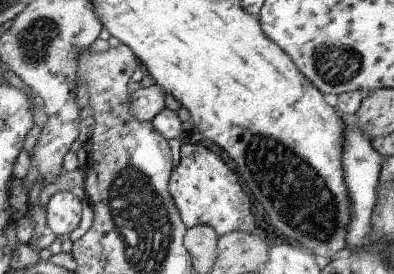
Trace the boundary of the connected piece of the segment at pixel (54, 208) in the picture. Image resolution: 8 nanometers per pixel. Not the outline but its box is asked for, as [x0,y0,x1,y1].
[46,191,82,237]

